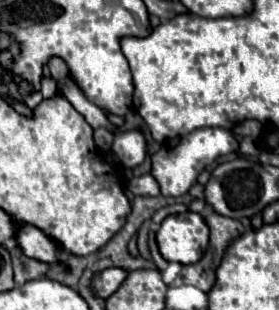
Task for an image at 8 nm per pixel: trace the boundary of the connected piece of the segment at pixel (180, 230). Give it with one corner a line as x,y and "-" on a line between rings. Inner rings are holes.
192,211
168,215
156,233
156,243
166,261
196,263
208,247
208,227
202,215

